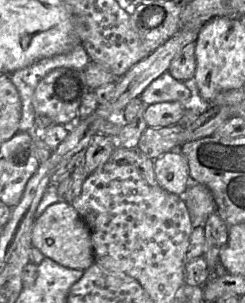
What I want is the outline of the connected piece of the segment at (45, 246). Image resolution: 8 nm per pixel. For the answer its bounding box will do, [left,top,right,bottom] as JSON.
[32,200,94,271]

